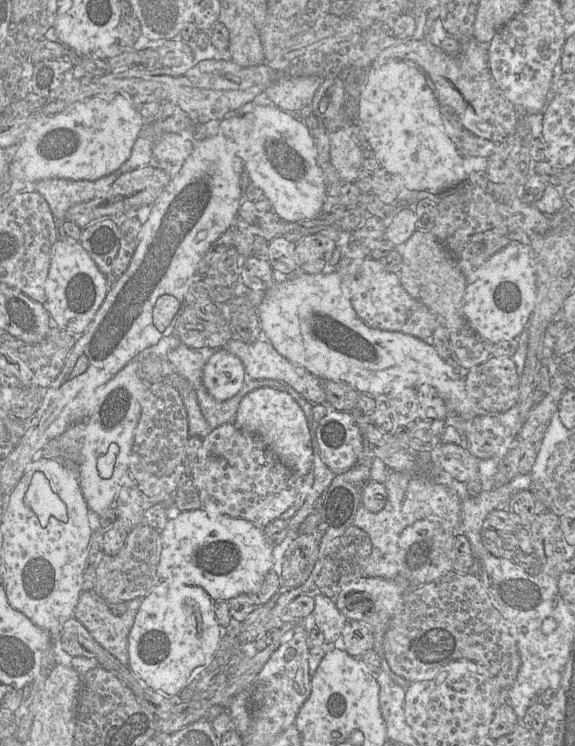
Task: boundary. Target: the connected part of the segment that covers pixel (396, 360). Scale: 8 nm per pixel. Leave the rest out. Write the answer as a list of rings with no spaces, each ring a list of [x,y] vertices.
[[[342,257],[336,268],[318,274],[299,272],[282,280],[281,276],[276,275],[276,282],[265,292],[257,307],[262,338],[269,341],[273,348],[292,364],[304,368],[320,380],[346,383],[360,394],[387,395],[391,391],[428,384],[436,389],[449,412],[462,419],[473,419],[484,414],[478,404],[468,396],[464,376],[451,368],[433,345],[405,333],[371,328],[357,316],[343,289],[342,280],[344,268],[347,268],[351,261]]]

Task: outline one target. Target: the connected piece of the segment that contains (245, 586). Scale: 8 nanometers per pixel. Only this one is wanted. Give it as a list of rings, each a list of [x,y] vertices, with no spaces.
[[[202,508],[181,511],[159,532],[159,579],[167,583],[199,584],[214,602],[228,602],[241,594],[257,592],[274,565],[273,546],[266,540],[264,530],[242,518]]]

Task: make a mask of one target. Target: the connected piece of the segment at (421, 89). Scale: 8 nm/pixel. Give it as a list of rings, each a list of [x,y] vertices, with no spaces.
[[[387,61],[369,68],[366,83],[358,101],[359,125],[382,168],[401,177],[404,188],[439,194],[468,181],[472,172],[486,170],[487,158],[463,157],[448,136],[441,105],[428,84],[426,73],[405,61]]]

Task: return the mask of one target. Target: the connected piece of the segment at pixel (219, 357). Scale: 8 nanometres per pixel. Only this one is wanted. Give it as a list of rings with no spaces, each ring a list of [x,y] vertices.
[[[225,348],[214,351],[203,368],[203,385],[212,398],[225,401],[243,387],[247,374],[241,360]]]

